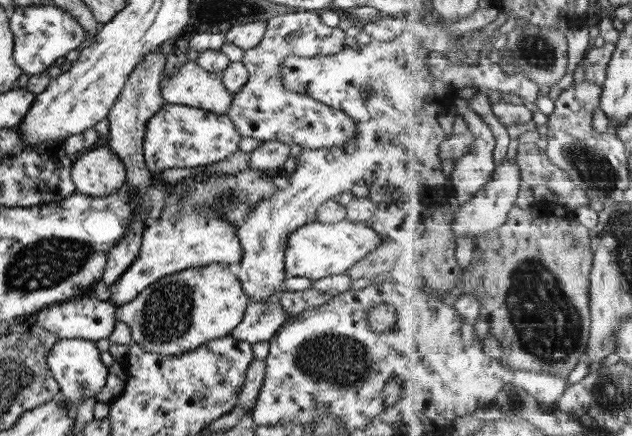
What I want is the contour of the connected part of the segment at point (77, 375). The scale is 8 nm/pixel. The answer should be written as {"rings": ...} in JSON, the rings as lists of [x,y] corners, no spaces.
{"rings":[[[56,339],[45,356],[46,366],[59,386],[59,392],[55,396],[65,404],[69,416],[75,416],[78,402],[85,398],[95,398],[105,384],[107,368],[102,365],[100,351],[94,344],[95,341],[90,340]]]}

